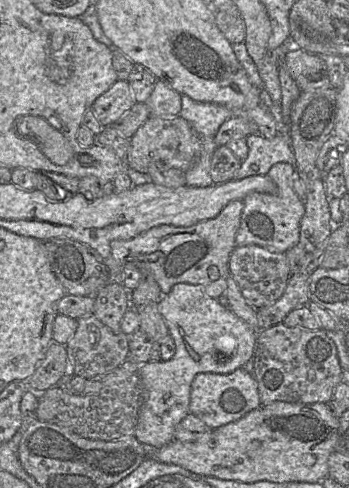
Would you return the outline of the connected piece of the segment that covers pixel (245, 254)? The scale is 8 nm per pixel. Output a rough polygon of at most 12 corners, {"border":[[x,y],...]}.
{"border":[[235,247],[228,270],[256,310],[280,298],[286,254]]}

